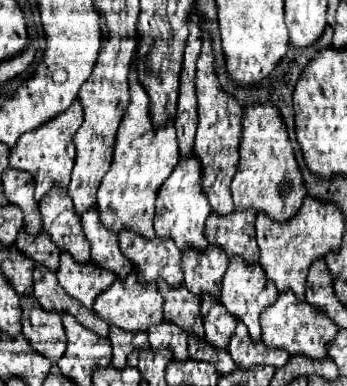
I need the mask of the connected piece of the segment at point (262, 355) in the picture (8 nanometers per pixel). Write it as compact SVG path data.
M238 322L234 336L230 338L228 352L234 358L234 362L242 368L252 368L256 364L268 364L274 368L280 368L288 360L288 352L282 348L270 348L262 340L252 340L246 332L246 326Z

